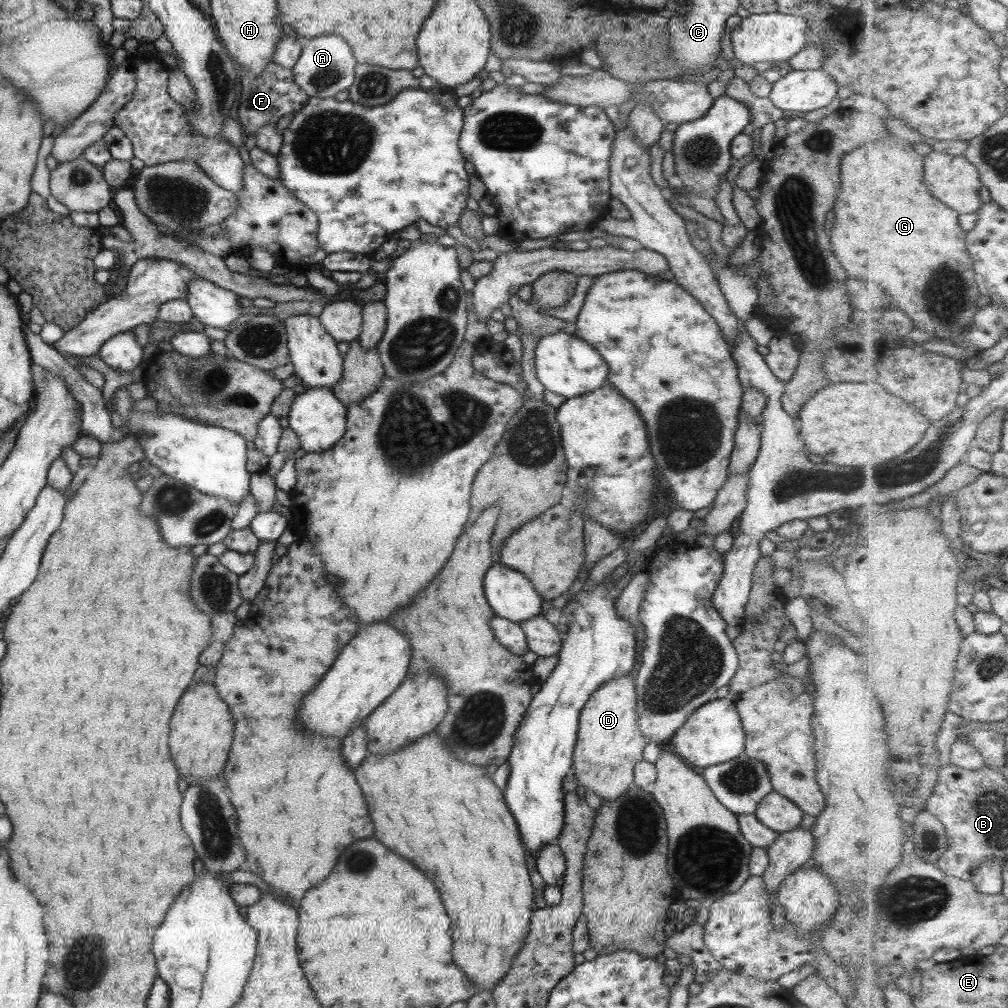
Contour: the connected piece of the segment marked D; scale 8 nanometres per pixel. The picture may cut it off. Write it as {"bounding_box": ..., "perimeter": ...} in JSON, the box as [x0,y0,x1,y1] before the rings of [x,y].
{"bounding_box":[572,673,648,801],"perimeter":[[[629,673],[605,681],[591,694],[579,713],[572,754],[574,778],[577,784],[594,792],[602,801],[617,798],[633,784],[633,766],[642,759],[643,747],[648,742],[638,729],[635,687]]]}

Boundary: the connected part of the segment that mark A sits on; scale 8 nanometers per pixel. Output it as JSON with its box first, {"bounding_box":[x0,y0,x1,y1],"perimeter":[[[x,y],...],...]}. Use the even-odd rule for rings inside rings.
{"bounding_box":[291,36,355,98],"perimeter":[[[317,36],[301,41],[300,56],[291,68],[293,82],[308,97],[331,98],[340,90],[345,90],[353,82],[355,60],[349,52],[349,46],[339,36]]]}

